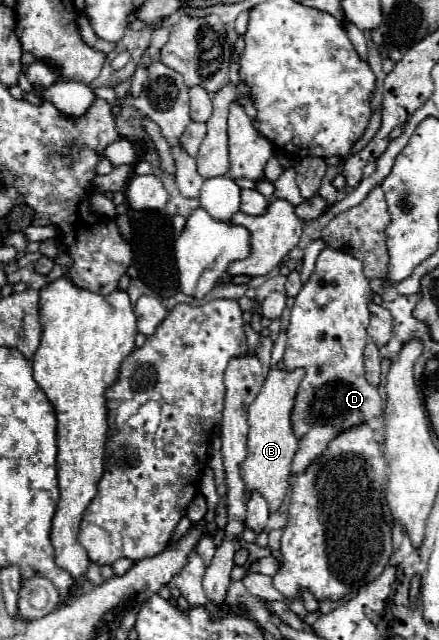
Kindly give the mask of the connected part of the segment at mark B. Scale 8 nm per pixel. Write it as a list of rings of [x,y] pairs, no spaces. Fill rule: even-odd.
[[[281,331],[273,344],[269,376],[259,396],[249,408],[247,420],[249,420],[251,430],[249,430],[249,440],[247,440],[247,458],[241,464],[241,476],[247,484],[247,492],[253,492],[253,490],[261,492],[269,504],[269,512],[275,512],[287,494],[287,486],[291,478],[291,462],[293,462],[295,452],[299,450],[299,440],[293,434],[293,426],[291,426],[291,414],[293,414],[299,382],[303,380],[305,372],[303,368],[287,372],[277,367],[277,355],[285,351],[286,342],[287,333]]]

